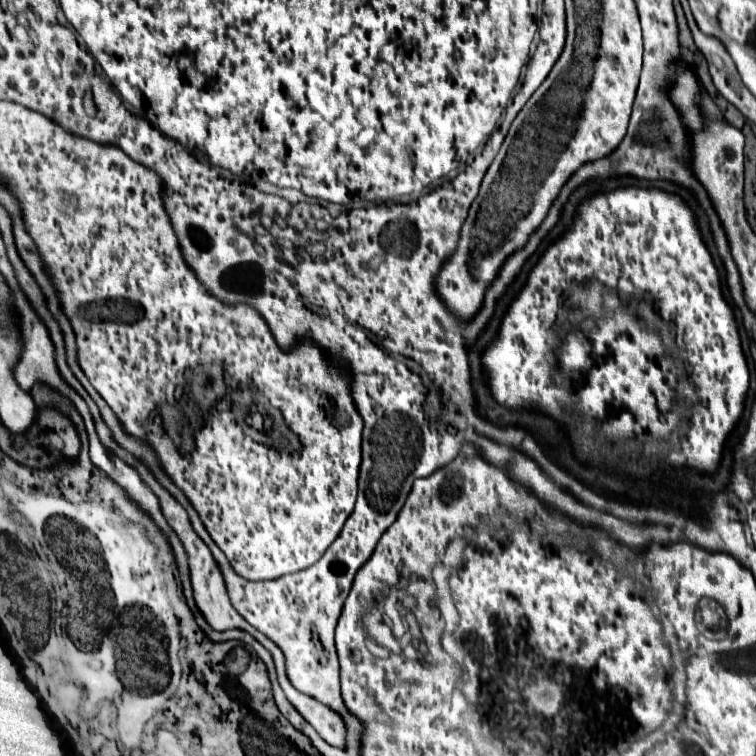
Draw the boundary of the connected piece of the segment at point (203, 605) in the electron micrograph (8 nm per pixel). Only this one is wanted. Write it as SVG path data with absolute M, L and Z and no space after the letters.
M167 518L167 522L171 524L171 528L175 530L175 534L179 536L185 552L187 552L187 562L189 562L189 574L191 574L191 588L193 588L193 600L195 606L199 608L199 612L205 616L207 624L209 622L243 622L243 618L239 614L235 614L233 606L229 604L229 598L225 594L225 586L221 580L221 572L209 552L209 548L201 542L201 538L193 532L189 518Z

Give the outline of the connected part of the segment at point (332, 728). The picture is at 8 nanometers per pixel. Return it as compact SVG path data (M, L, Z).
M277 674L277 680L287 696L287 700L295 706L295 710L317 730L317 734L331 746L343 748L345 746L345 726L339 714L335 714L331 708L323 706L315 698L309 698L295 690L291 682L287 680L287 674Z

